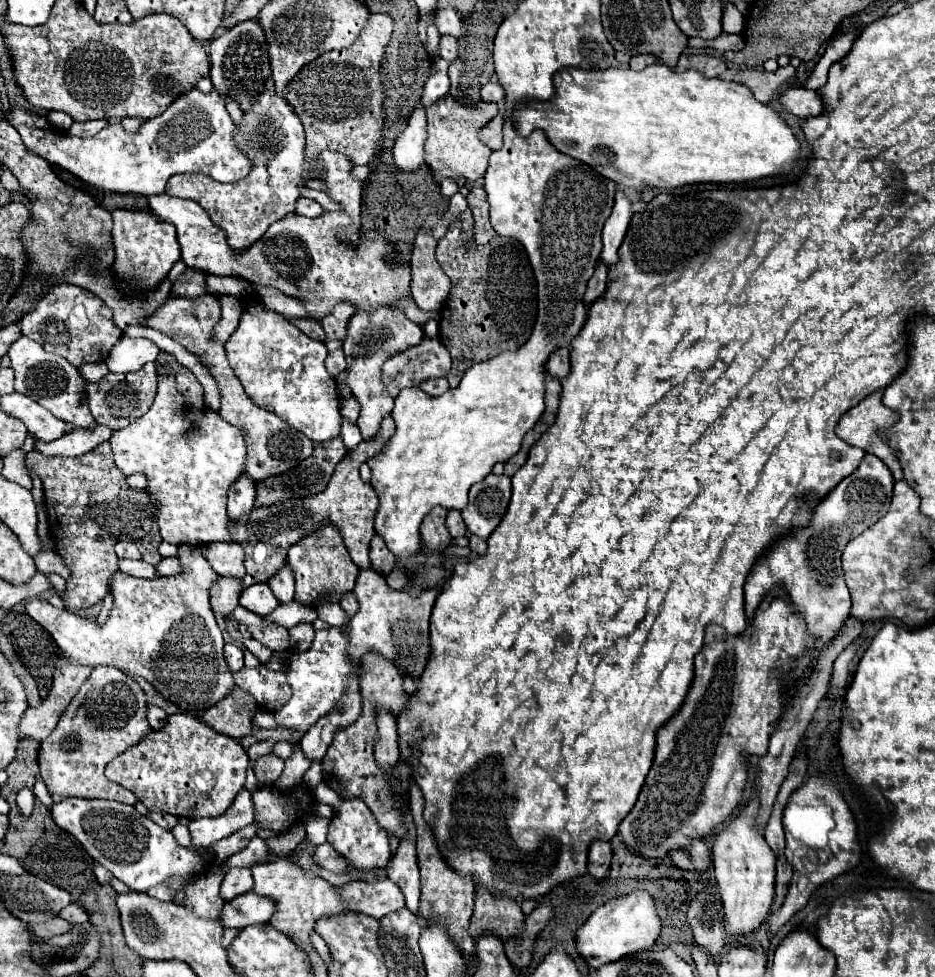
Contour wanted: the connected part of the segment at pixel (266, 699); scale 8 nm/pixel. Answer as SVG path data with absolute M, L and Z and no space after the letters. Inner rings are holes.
M243 667L235 673L235 683L251 693L257 705L265 711L277 713L291 697L291 687L287 683L285 671L269 671L267 667Z

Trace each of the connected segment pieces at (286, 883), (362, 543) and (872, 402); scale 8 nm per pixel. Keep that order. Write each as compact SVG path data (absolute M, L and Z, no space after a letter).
M279 859L269 865L255 865L253 867L253 877L255 877L255 893L261 897L267 897L275 903L275 913L271 917L271 925L291 937L299 947L303 941L309 941L309 931L313 931L313 925L317 917L323 915L339 915L341 911L357 911L371 915L375 919L385 917L387 913L393 913L397 909L405 907L405 897L401 889L389 881L351 881L343 885L339 891L335 891L327 881L321 877L309 875L301 867L289 863L287 859Z
M385 415L383 421L381 421L379 433L369 441L361 441L355 449L351 449L341 459L341 463L333 471L333 477L329 479L327 487L321 493L301 497L301 499L283 501L283 503L277 503L277 505L267 505L267 507L255 503L247 517L241 517L239 521L229 521L231 539L245 549L247 577L243 579L243 587L249 587L253 583L269 581L269 577L285 563L289 547L295 541L299 541L301 537L307 537L309 533L317 531L323 525L321 521L333 523L341 529L341 535L343 535L343 541L345 541L345 545L351 553L351 559L359 569L369 569L371 567L369 543L375 535L373 519L375 519L375 511L379 507L379 501L377 501L377 495L375 495L373 487L359 477L359 465L365 463L369 457L377 455L383 449L385 441L391 439L393 433L395 433L393 417Z
M877 391L877 393L869 395L865 401L861 401L859 405L855 405L853 409L849 409L849 411L839 419L839 423L837 423L837 427L835 427L835 433L837 433L845 443L849 443L849 445L853 445L853 447L861 447L865 453L877 455L877 457L893 471L893 479L895 479L895 481L901 481L901 479L903 479L901 465L899 465L895 453L893 453L893 449L887 449L885 441L883 441L883 439L879 437L879 433L877 433L877 429L887 429L887 427L893 425L895 419L897 419L897 413L895 413L893 409L887 409L887 407L881 403L881 395L883 395L883 393Z

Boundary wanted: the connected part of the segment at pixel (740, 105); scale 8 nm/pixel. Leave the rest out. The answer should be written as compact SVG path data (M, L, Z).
M661 63L649 65L643 71L621 69L621 67L611 67L611 69L605 69L605 71L561 69L553 75L553 85L555 85L555 95L549 101L535 101L533 99L533 101L521 105L513 113L513 125L515 125L517 133L521 137L527 137L535 129L545 131L549 143L557 151L587 163L599 175L603 175L603 177L607 177L607 179L611 179L611 181L615 181L617 185L623 185L623 187L631 187L631 189L645 189L645 187L675 189L675 187L689 185L689 183L743 183L743 181L753 181L753 179L761 179L761 177L771 177L771 175L789 175L789 173L793 173L795 161L799 161L799 157L801 157L799 141L795 139L795 135L787 127L787 123L771 107L759 103L753 97L753 93L749 93L749 89L745 89L745 85L727 83L727 81L721 81L721 79L707 79L707 77L701 77L701 73L697 73L693 69L685 71L685 73L677 73L677 71L671 71L669 67L665 67Z

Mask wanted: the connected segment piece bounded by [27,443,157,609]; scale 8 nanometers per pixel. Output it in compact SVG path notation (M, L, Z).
M109 443L97 445L93 451L81 457L41 457L41 453L27 453L27 467L35 471L43 483L45 507L49 517L49 533L55 539L57 553L71 567L71 579L63 593L67 609L89 609L109 593L109 577L117 571L115 543L121 539L137 541L145 537L155 519L155 505L147 491L135 491L125 483L125 477L117 469Z

